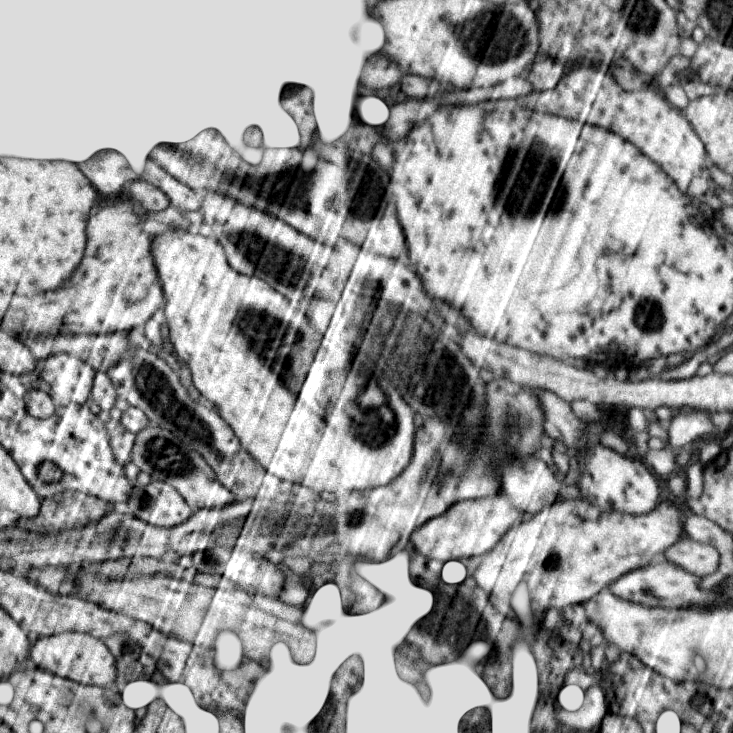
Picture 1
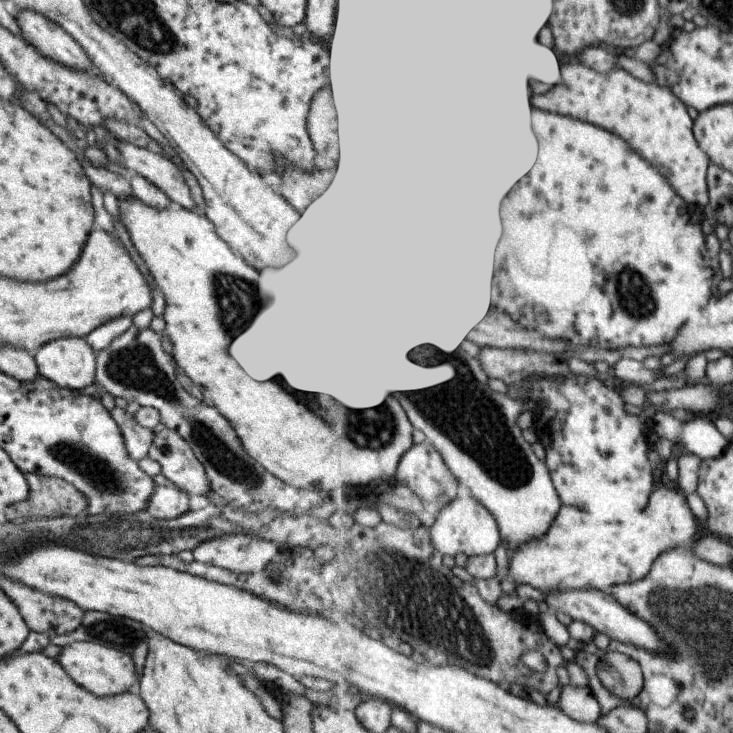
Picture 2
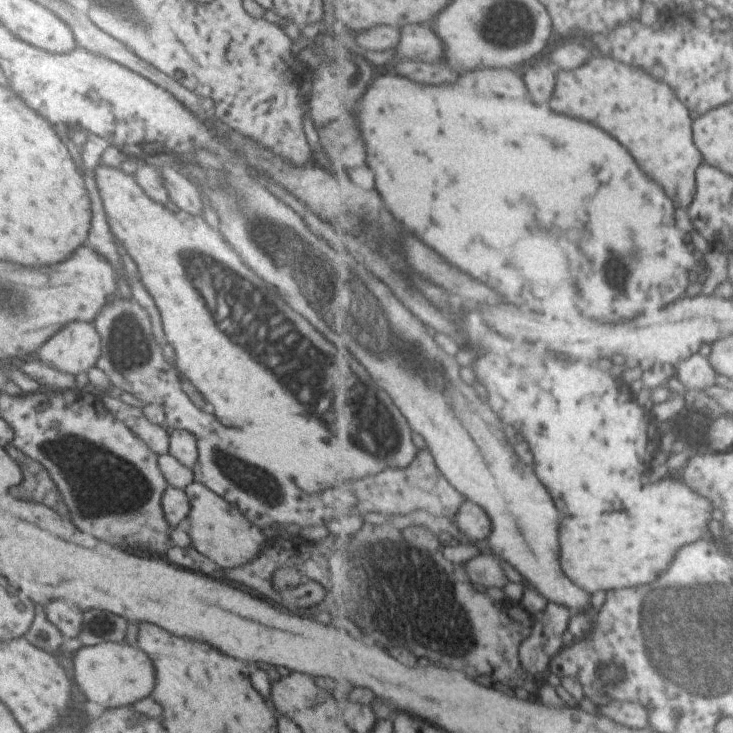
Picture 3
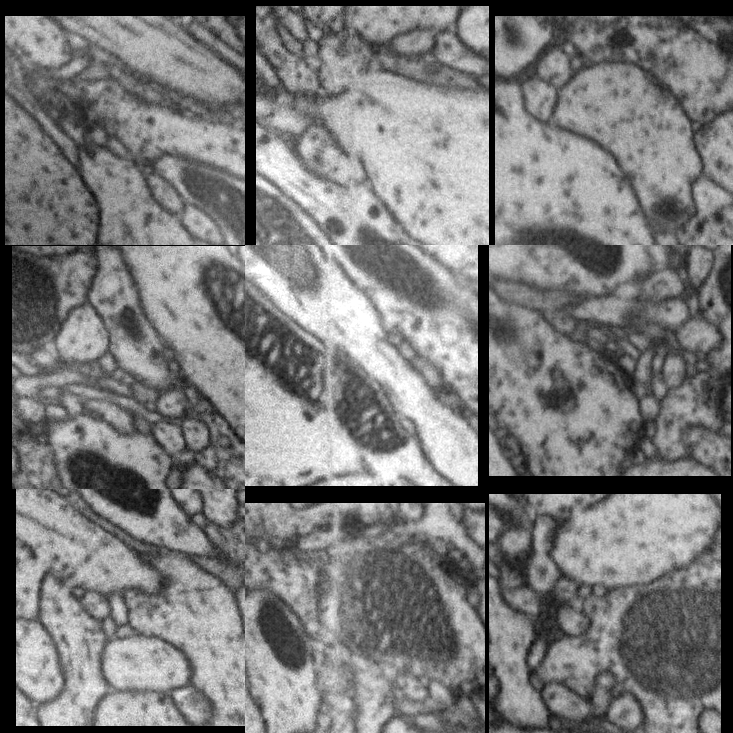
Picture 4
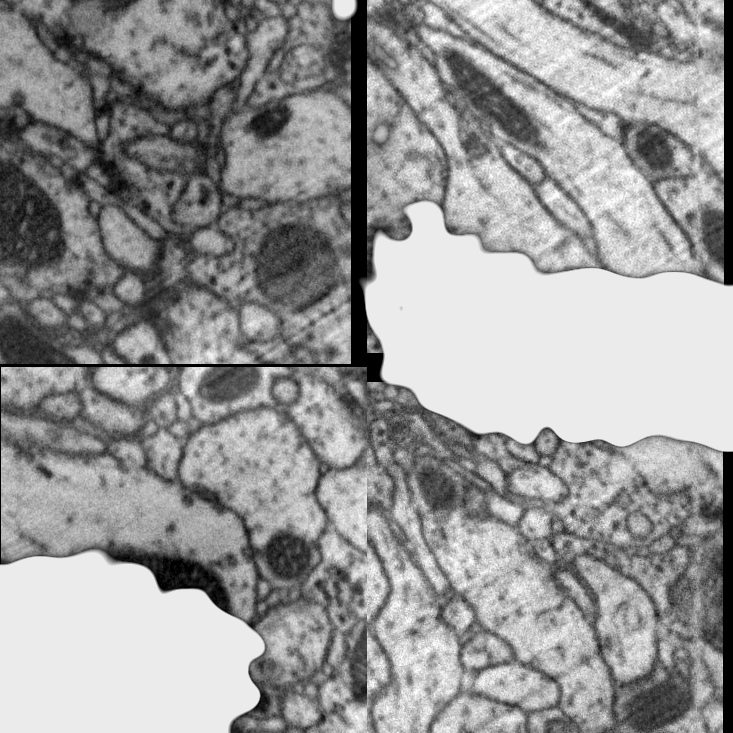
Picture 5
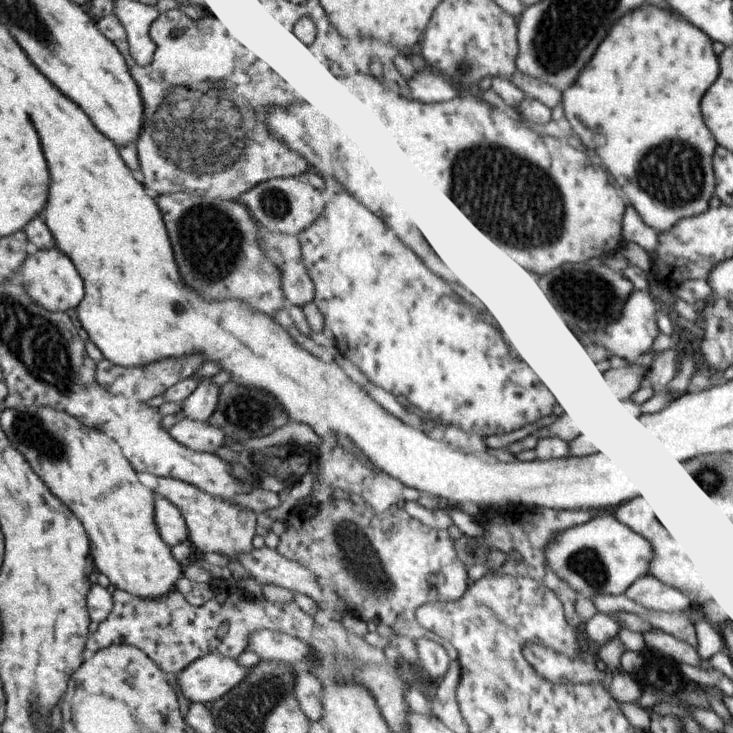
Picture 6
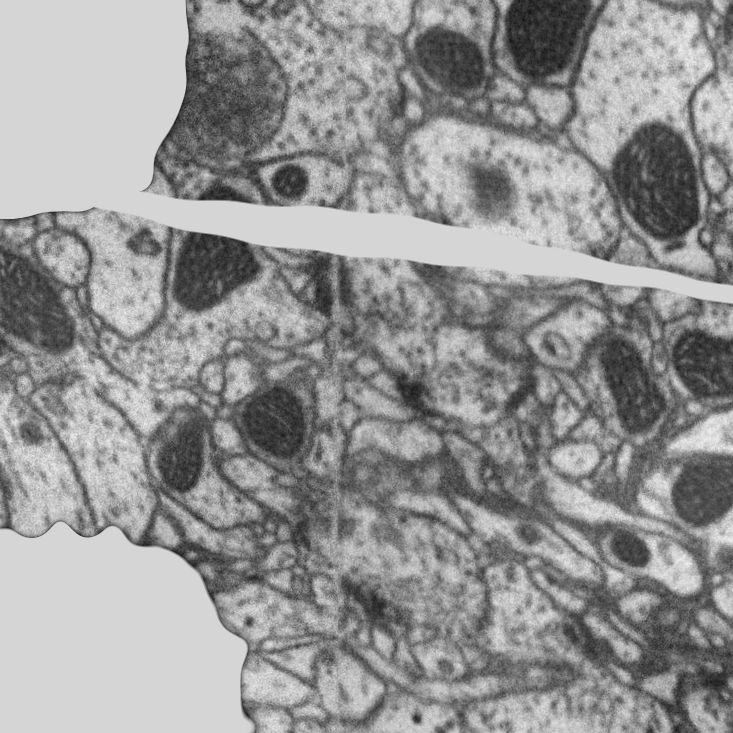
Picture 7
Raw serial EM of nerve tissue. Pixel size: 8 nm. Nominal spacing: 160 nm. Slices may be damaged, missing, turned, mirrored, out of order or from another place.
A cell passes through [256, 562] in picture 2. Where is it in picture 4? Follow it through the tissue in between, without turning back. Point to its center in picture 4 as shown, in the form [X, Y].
[218, 501]

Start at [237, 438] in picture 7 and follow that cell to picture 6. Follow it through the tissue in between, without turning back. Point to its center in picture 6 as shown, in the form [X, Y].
[196, 436]

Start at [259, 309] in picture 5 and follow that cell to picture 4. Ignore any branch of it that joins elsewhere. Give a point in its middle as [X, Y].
[626, 709]

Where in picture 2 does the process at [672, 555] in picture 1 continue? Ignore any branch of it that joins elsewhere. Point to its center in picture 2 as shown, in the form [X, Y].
[715, 550]

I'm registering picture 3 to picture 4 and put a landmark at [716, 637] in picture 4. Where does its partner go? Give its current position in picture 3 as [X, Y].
[728, 632]

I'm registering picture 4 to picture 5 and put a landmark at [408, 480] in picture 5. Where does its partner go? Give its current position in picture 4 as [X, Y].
[64, 466]

